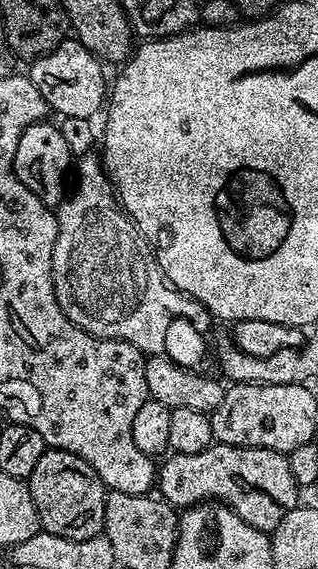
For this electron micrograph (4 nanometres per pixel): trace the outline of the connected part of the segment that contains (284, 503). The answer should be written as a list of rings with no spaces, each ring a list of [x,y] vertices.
[[[214,443],[195,455],[166,456],[158,468],[155,489],[174,507],[192,507],[206,499],[219,501],[233,509],[239,519],[268,534],[279,527],[279,519],[283,519],[287,511],[299,505],[299,487],[295,475],[291,475],[288,456],[274,449],[248,445]]]

